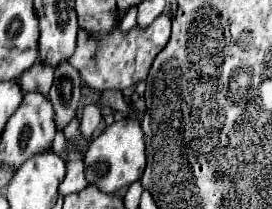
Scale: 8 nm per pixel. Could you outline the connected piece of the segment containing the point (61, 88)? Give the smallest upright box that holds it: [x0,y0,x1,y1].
[48,61,80,129]

